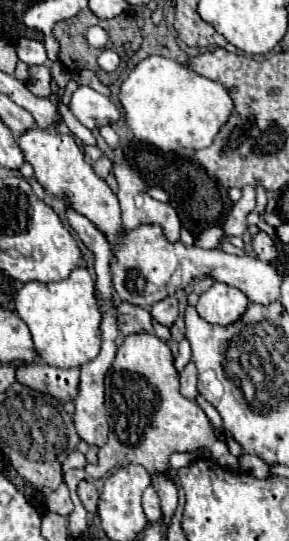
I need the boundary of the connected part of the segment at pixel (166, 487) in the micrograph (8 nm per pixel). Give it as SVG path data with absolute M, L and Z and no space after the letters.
M151 474L151 484L161 498L163 524L169 524L169 520L171 520L175 508L177 508L177 488L175 488L173 480L165 474Z

